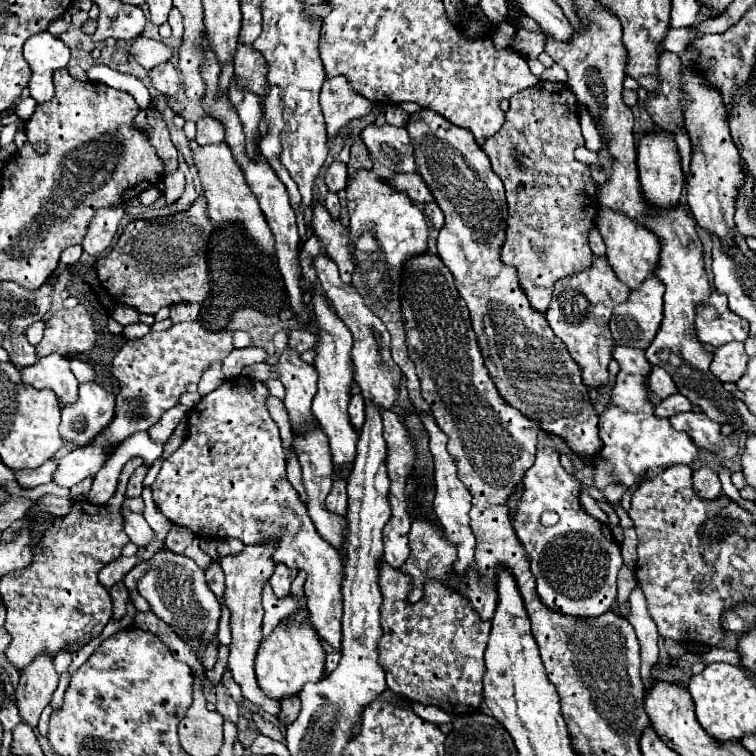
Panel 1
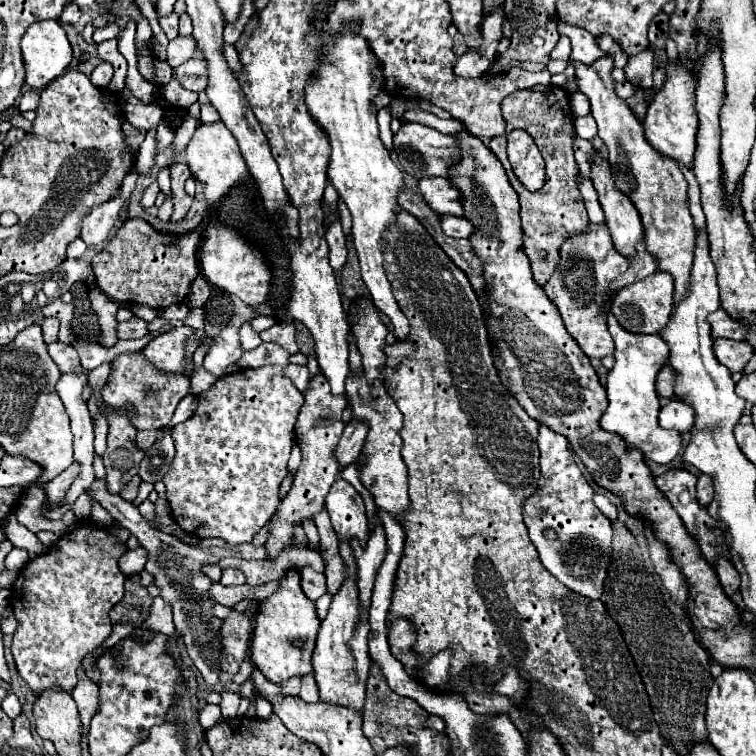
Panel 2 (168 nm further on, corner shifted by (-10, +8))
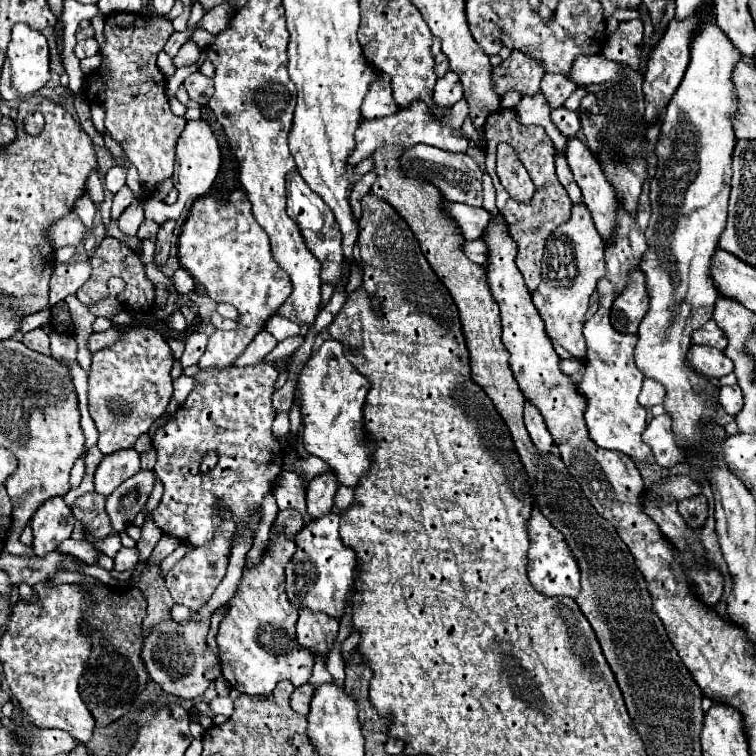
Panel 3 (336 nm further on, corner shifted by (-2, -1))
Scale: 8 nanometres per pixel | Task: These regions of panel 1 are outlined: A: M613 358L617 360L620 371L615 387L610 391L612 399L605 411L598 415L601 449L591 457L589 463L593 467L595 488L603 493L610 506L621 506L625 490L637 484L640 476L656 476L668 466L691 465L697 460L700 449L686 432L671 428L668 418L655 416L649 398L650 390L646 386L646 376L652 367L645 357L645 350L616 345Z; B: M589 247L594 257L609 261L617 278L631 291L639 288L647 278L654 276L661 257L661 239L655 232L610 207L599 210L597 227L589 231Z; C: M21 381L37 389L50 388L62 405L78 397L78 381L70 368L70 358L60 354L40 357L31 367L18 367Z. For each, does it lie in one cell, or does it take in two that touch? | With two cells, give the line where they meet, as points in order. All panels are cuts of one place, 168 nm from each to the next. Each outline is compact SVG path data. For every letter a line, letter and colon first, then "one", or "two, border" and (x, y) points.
A: one
B: two, border (597, 227), (605, 245), (606, 258)
C: one

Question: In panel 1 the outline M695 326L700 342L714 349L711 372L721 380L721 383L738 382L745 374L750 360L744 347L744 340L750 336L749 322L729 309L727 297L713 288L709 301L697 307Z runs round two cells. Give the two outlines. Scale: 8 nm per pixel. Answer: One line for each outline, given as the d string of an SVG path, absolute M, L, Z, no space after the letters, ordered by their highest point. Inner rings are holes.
M714 288L709 301L697 307L695 326L700 342L713 349L750 336L749 322L729 309L727 297Z
M744 342L724 344L714 349L711 372L721 380L721 383L736 383L745 374L749 360Z

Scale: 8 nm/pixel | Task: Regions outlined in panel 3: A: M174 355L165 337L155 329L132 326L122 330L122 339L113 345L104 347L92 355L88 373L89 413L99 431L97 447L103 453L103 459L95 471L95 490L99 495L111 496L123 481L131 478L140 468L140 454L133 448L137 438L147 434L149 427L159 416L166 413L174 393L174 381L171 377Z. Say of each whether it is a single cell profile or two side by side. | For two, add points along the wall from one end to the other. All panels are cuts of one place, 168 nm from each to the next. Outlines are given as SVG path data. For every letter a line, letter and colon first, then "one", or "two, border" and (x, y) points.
A: two, border (132, 448), (118, 448), (104, 456)

